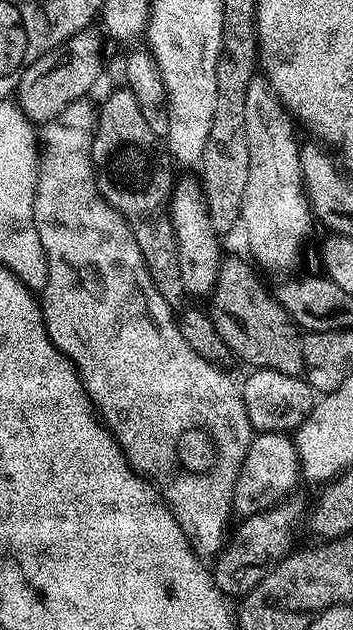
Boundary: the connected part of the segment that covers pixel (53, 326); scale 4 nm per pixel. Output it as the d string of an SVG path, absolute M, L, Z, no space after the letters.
M76 102L71 104L61 117L61 122L48 122L42 125L41 140L42 148L39 158L39 182L35 191L35 225L41 234L41 244L47 255L47 284L41 290L41 307L43 309L43 325L47 327L49 338L57 350L61 350L70 358L79 374L79 381L83 389L87 391L88 398L101 417L102 423L108 432L115 437L119 443L119 449L123 452L127 464L134 470L137 476L155 485L158 493L170 508L171 513L177 518L181 530L186 534L191 549L200 558L211 558L223 547L229 536L227 523L233 517L235 507L235 487L238 484L239 475L245 462L245 454L249 450L253 439L253 429L249 422L249 414L245 410L243 394L238 383L235 384L219 369L220 365L213 360L206 360L201 354L193 350L189 342L185 342L179 329L179 321L173 311L173 305L153 286L153 278L145 266L145 258L141 258L141 250L137 247L137 238L133 238L133 230L105 202L105 198L95 187L95 168L91 165L91 147L93 146L93 131L97 112L94 107L90 108L87 102Z

